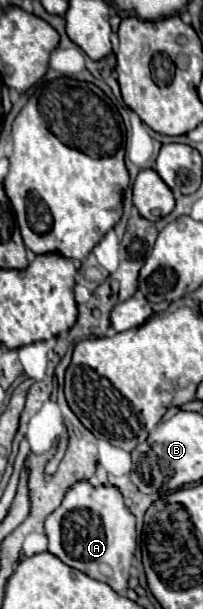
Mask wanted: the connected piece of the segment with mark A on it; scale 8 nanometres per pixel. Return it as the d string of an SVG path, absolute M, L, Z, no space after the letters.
M87 480L75 482L63 496L63 502L45 518L49 552L67 566L109 584L115 592L127 592L131 558L135 554L135 516L125 506L123 496L113 484L93 486Z

